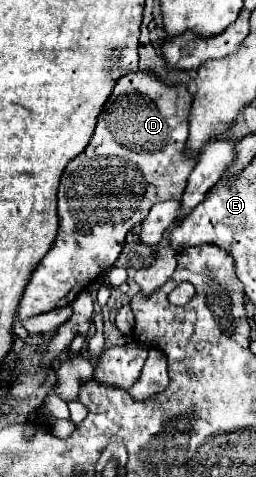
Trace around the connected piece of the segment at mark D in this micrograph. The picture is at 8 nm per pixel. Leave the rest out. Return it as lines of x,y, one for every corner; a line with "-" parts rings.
137,71
123,75
105,103
105,109
97,117
95,133
85,147
63,171
59,185
59,231
53,243
53,249
43,257
43,261
33,271
25,295
21,297
21,305
17,309
19,319
27,319
33,315
41,315
53,311
63,305
71,305
75,297
91,285
97,275
103,275
111,269
115,259
119,257
125,235
135,225
139,225
151,205
169,199
181,199
185,191
187,177
193,171
195,157
187,155
187,135
189,135
189,109
193,97
185,89
185,85
167,85
151,71

